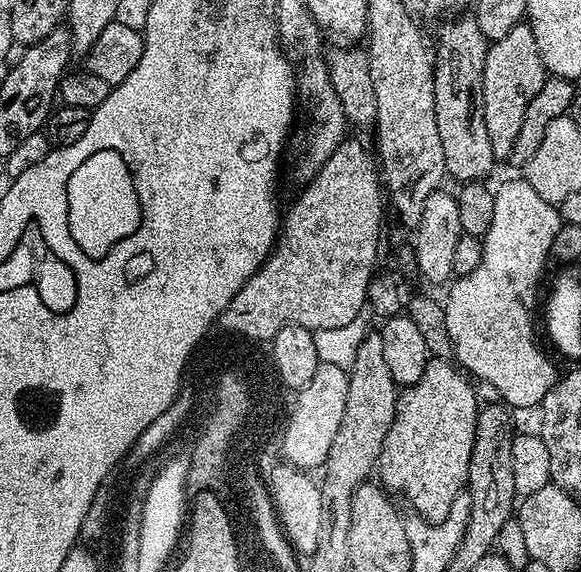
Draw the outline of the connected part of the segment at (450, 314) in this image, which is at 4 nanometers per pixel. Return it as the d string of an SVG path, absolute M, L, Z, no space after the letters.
M523 179L507 182L501 190L496 190L495 215L491 215L491 227L483 238L479 265L465 277L457 277L448 286L449 298L443 301L447 335L451 335L456 364L478 382L486 381L491 388L497 389L496 396L513 409L540 405L559 380L556 367L537 346L537 337L533 334L533 304L537 301L537 284L541 281L545 260L548 262L551 257L555 231L559 231L561 224L557 205L540 197L535 187Z

